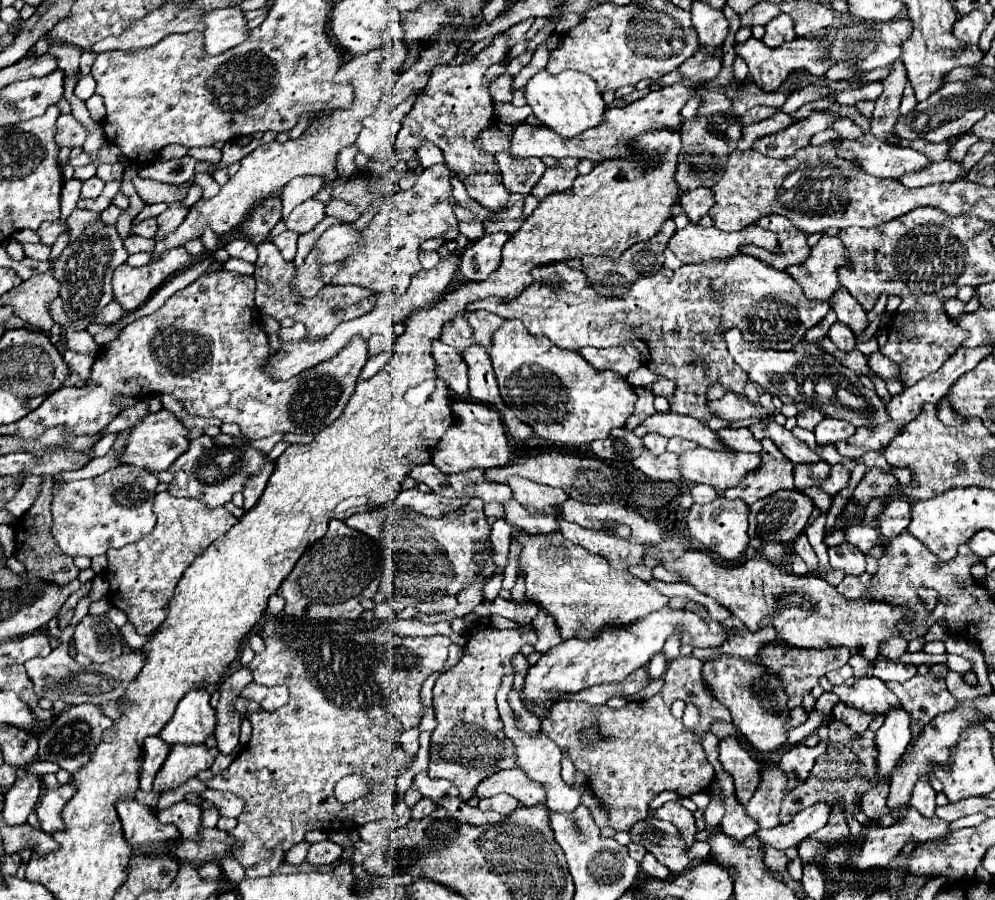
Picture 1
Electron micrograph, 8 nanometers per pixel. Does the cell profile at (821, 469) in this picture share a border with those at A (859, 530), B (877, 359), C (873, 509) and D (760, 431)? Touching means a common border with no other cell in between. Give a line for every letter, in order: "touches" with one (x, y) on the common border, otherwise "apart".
A: apart
B: apart
C: apart
D: touches (807, 463)

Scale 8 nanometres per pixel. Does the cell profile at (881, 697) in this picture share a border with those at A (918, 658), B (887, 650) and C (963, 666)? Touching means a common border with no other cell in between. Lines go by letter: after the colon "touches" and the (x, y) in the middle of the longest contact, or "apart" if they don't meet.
A: apart
B: apart
C: apart

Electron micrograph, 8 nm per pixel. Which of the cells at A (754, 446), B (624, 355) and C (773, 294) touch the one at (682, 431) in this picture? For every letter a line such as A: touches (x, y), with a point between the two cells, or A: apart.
A: touches (723, 442)
B: apart
C: touches (687, 415)

